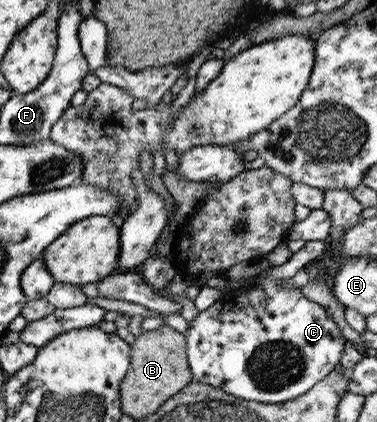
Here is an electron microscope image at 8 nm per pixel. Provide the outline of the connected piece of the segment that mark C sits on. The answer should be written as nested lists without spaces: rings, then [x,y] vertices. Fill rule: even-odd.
[[[268,276],[237,296],[222,295],[189,322],[185,338],[193,380],[246,401],[275,404],[300,398],[330,372],[336,372],[347,339],[323,305],[306,299],[300,288],[288,288],[286,281],[286,278]]]

